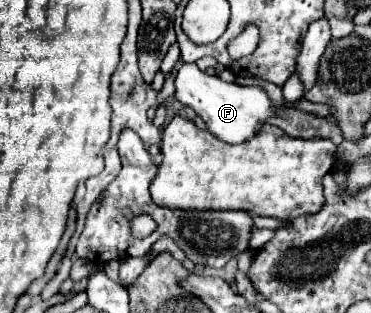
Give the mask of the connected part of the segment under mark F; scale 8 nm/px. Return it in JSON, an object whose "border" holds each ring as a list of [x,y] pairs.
{"border":[[[182,64],[182,68],[176,74],[176,100],[182,106],[192,108],[204,122],[206,128],[216,134],[218,138],[222,138],[224,142],[230,144],[238,144],[244,142],[248,138],[252,138],[256,134],[256,130],[266,122],[266,118],[282,108],[282,106],[290,106],[290,104],[272,104],[270,98],[266,96],[266,92],[258,86],[240,86],[240,84],[230,84],[224,82],[220,76],[210,76],[206,72],[202,72],[196,64]]]}

